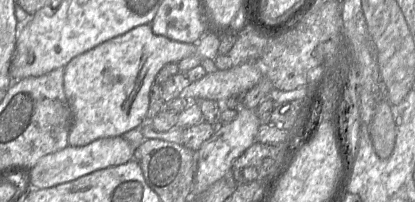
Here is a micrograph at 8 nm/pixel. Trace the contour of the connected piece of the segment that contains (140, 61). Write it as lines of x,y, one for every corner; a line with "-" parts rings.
151,24
139,25
128,32
109,39
77,55
64,67
64,89
72,112
72,126
68,142
71,146
85,146
97,139
122,136
141,127
146,121
149,93
157,73
167,63
178,63
196,52
196,43
185,43
156,35

